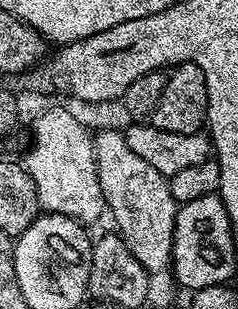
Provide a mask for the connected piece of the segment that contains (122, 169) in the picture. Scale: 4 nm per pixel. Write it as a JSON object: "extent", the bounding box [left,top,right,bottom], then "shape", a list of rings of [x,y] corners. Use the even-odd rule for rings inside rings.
{"extent":[93,131,179,277],"shape":[[[102,131],[93,136],[94,160],[100,181],[100,193],[106,202],[108,215],[114,218],[117,234],[121,236],[136,261],[146,272],[156,277],[161,271],[169,272],[172,264],[172,237],[179,204],[170,192],[170,181],[160,174],[148,161],[136,157],[128,149],[126,136],[119,131]]]}

